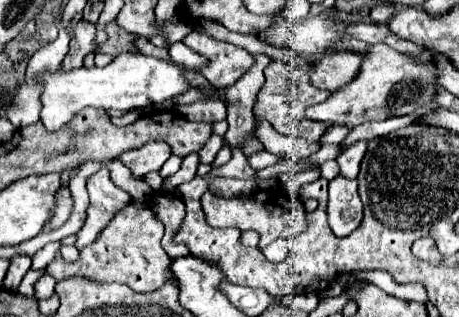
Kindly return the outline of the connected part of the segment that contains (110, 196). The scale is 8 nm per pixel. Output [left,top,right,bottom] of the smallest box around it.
[76,169,130,249]

